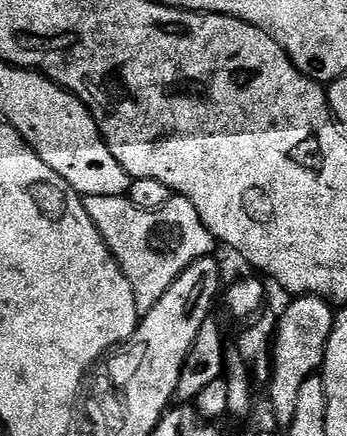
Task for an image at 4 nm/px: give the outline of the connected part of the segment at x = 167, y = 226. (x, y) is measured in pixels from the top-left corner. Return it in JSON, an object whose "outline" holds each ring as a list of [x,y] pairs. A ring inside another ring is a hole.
{"outline":[[[90,195],[83,197],[84,208],[100,230],[110,252],[117,258],[136,298],[137,312],[147,314],[171,288],[172,282],[190,264],[211,255],[216,241],[192,202],[175,195],[158,212],[140,210],[126,196]]]}

